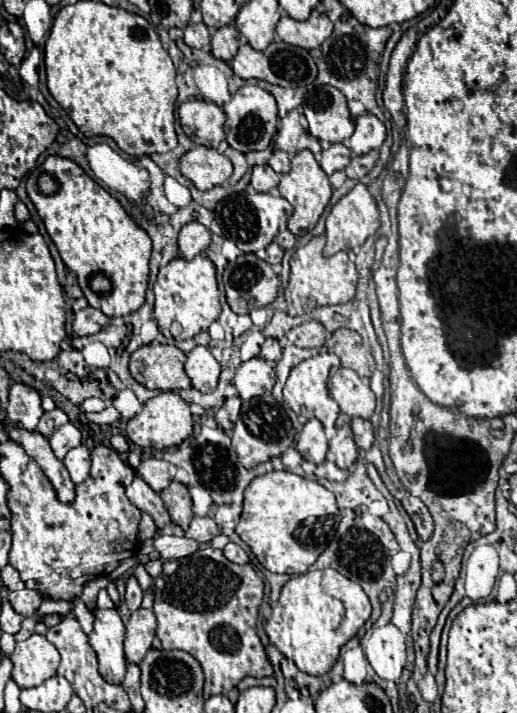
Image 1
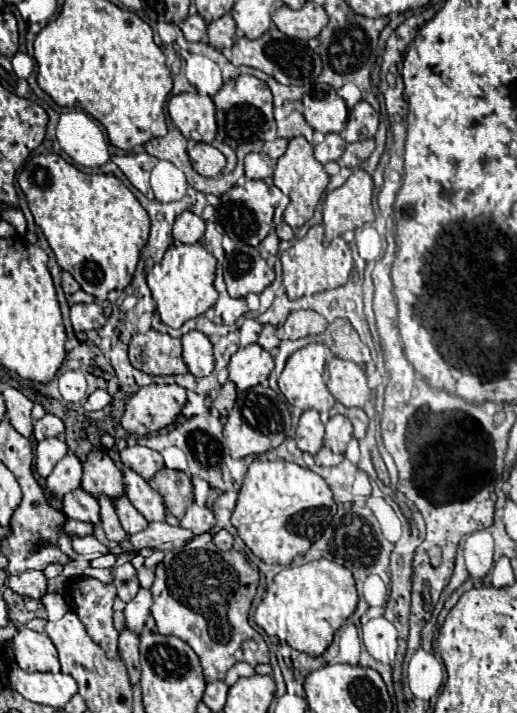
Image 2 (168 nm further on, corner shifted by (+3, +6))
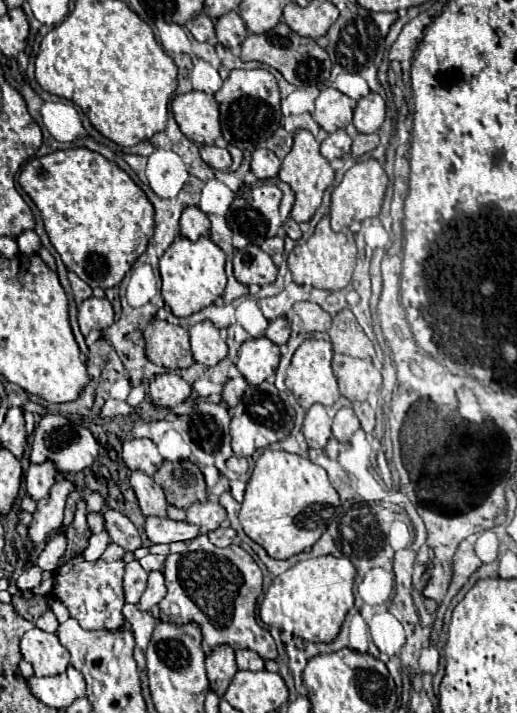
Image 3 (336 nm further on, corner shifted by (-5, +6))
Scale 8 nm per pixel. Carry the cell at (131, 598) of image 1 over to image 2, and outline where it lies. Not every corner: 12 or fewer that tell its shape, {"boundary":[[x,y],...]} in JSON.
{"boundary":[[130,562],[118,566],[114,584],[118,598],[130,602],[140,588]]}

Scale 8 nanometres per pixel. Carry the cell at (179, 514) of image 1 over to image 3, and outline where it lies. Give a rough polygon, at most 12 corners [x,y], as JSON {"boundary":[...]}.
{"boundary":[[188,460],[162,462],[154,480],[188,510],[206,500],[204,476]]}

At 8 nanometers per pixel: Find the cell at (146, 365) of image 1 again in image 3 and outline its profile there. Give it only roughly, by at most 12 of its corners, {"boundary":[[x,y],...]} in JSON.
{"boundary":[[154,318],[144,330],[146,358],[166,370],[194,362],[190,336]]}

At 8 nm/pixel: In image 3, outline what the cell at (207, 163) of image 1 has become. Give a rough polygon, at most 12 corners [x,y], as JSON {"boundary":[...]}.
{"boundary":[[200,146],[200,156],[208,166],[226,172],[232,166],[228,150]]}

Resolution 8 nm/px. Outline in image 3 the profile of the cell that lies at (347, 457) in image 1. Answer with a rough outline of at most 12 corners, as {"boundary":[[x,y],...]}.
{"boundary":[[340,408],[334,416],[332,434],[350,442],[360,422],[352,408]]}

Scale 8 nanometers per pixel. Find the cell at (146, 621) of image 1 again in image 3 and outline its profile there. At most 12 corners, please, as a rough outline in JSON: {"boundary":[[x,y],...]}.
{"boundary":[[150,572],[138,610],[150,612],[166,594],[162,572]]}

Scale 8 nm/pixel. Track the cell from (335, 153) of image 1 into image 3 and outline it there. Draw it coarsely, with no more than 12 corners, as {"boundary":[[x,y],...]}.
{"boundary":[[344,130],[328,134],[320,154],[328,160],[346,158],[352,138]]}

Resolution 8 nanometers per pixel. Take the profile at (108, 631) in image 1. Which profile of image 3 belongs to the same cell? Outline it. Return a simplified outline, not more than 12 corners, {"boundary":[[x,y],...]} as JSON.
{"boundary":[[124,562],[56,568],[54,596],[86,630],[124,624]]}

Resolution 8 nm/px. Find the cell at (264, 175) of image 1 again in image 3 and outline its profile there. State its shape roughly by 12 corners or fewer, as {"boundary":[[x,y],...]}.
{"boundary":[[258,148],[252,154],[252,174],[274,178],[282,162],[272,150]]}

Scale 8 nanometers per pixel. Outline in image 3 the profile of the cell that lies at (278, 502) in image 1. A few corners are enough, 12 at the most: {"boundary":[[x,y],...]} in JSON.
{"boundary":[[264,450],[238,518],[272,558],[318,542],[340,498],[324,468]]}

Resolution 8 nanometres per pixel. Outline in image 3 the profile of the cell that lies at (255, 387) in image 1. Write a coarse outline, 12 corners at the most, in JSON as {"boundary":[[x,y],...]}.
{"boundary":[[268,338],[242,344],[236,368],[248,384],[270,378],[280,362]]}

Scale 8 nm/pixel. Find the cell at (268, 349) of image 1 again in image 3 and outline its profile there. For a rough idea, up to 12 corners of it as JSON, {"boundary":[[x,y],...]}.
{"boundary":[[276,318],[266,330],[266,338],[282,346],[290,338],[286,318]]}

